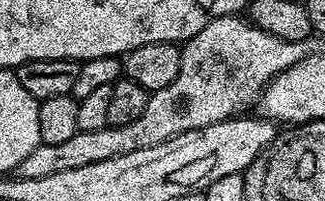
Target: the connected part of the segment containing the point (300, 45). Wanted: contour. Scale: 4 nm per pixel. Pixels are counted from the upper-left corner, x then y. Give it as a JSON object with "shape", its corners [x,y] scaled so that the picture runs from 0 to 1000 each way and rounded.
{"shape":[[[702,80],[671,90],[606,179],[575,194],[557,229],[560,269],[557,358],[545,358],[545,398],[508,438],[474,453],[465,468],[458,517],[446,517],[446,557],[409,597],[409,617],[382,627],[348,627],[323,647],[258,647],[197,697],[191,716],[138,716],[123,706],[52,841],[55,881],[98,886],[102,876],[163,876],[163,856],[203,856],[209,836],[252,836],[258,816],[298,816],[298,796],[348,796],[348,776],[385,776],[385,756],[422,756],[422,736],[471,736],[471,716],[495,716],[557,657],[594,657],[594,637],[643,637],[643,617],[668,617],[695,587],[745,572],[751,557],[788,522],[800,468],[865,358],[877,358],[902,318],[914,318],[951,264],[945,209],[892,209],[865,199],[803,139],[748,80]]]}

